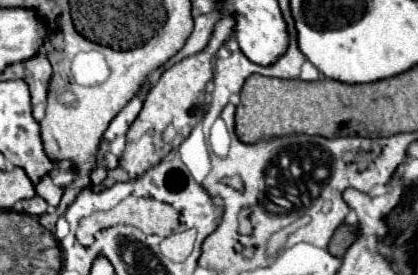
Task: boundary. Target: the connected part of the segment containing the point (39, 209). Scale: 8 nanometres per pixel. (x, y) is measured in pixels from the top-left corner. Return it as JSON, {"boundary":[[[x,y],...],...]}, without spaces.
{"boundary":[[[30,198],[30,200],[24,200],[22,202],[22,208],[26,214],[34,216],[34,214],[44,214],[48,212],[48,202],[42,200],[42,198]]]}

